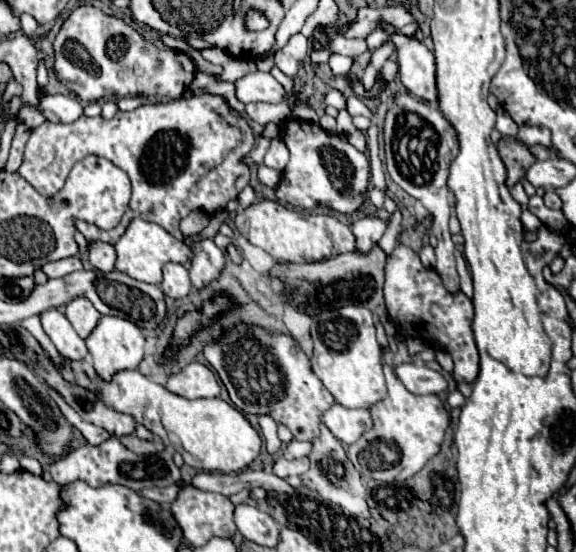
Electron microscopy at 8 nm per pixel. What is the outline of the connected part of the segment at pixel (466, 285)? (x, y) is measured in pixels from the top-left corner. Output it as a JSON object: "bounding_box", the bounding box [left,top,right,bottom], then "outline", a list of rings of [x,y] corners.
{"bounding_box":[454,248,473,300],"outline":[[[457,248],[454,251],[454,257],[456,260],[456,268],[459,274],[460,278],[460,285],[461,290],[464,292],[470,300],[473,298],[473,284],[472,284],[472,278],[471,274],[469,273],[469,269],[467,267],[466,260],[462,254]]]}

